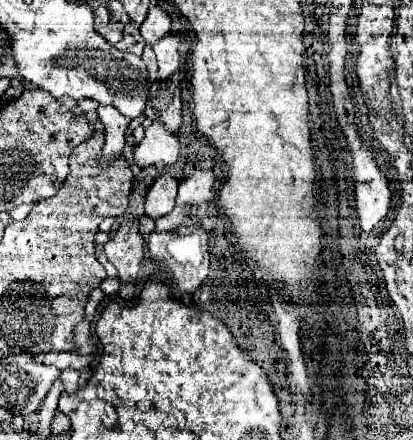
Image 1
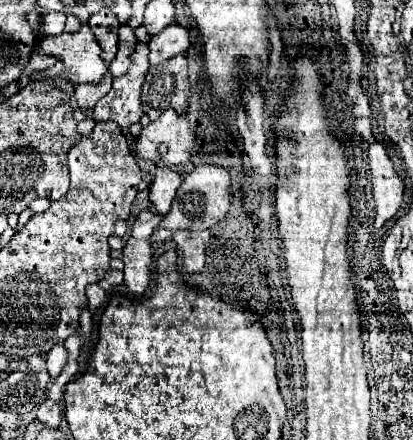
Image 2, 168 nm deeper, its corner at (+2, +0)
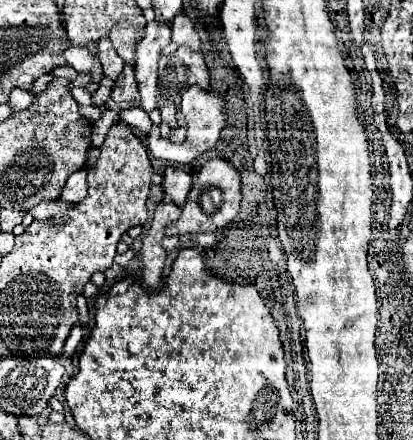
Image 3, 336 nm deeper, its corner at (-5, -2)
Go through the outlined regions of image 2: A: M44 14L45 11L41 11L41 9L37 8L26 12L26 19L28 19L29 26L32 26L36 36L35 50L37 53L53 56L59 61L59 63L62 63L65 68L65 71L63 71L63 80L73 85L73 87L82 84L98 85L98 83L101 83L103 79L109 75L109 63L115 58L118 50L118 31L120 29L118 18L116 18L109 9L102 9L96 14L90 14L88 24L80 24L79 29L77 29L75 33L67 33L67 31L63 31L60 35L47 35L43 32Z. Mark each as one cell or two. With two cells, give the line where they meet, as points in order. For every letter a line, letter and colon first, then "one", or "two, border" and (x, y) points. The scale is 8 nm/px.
A: two, border (89, 24), (91, 33), (100, 46), (100, 54), (108, 64)

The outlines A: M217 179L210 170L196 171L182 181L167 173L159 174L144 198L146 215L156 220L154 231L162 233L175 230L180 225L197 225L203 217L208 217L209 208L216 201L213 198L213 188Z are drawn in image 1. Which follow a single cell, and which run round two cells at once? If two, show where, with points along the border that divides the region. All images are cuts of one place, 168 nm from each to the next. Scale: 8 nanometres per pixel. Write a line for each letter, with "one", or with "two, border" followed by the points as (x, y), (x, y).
A: two, border (180, 181), (176, 188), (172, 209), (166, 215), (160, 216), (156, 220)

